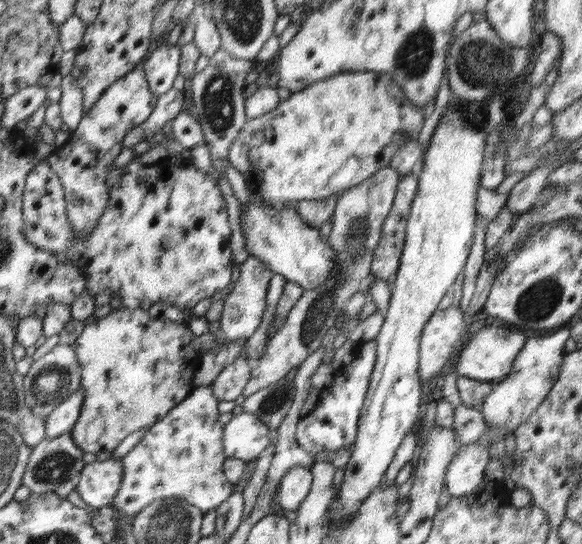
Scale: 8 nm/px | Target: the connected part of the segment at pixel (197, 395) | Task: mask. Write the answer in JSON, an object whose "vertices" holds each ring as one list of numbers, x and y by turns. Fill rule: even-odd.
{"vertices":[[211,386,194,388,192,393,171,409,157,424,148,429,141,442,123,457,123,477,119,491,110,503,124,516,137,516,139,511,155,500,174,498,182,500,206,513,216,510,231,495,233,484,224,476,223,463,228,459,223,452,225,425,218,422,220,401,213,396]]}

